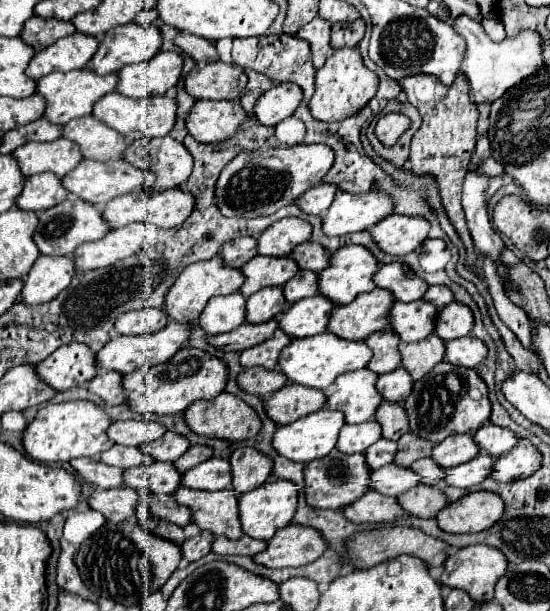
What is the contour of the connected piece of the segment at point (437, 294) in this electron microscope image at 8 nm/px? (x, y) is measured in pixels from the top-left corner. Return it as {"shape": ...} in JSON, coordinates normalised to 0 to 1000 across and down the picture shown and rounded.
{"shape":[[[785,466],[771,486],[775,486],[775,493],[782,493],[793,502],[811,502],[825,493],[825,480],[811,466]]]}

